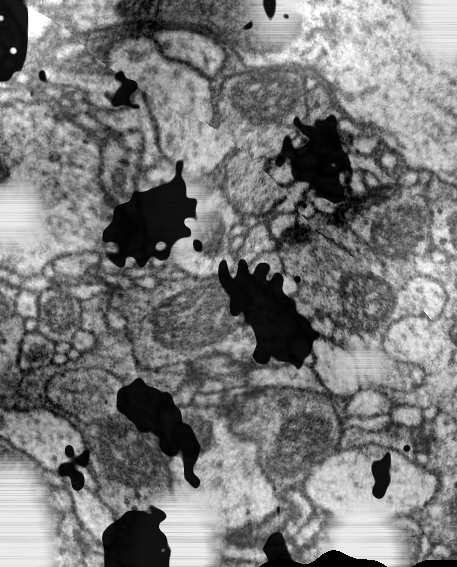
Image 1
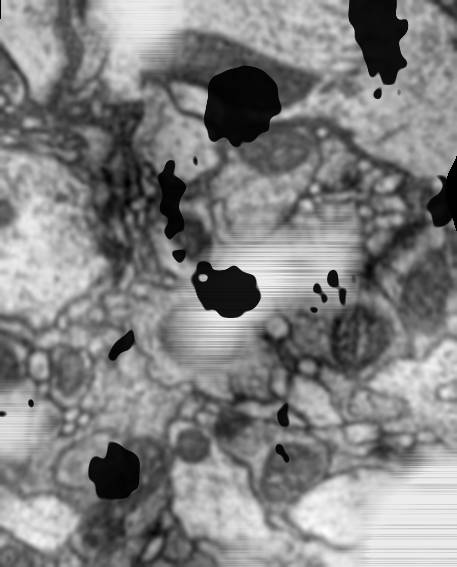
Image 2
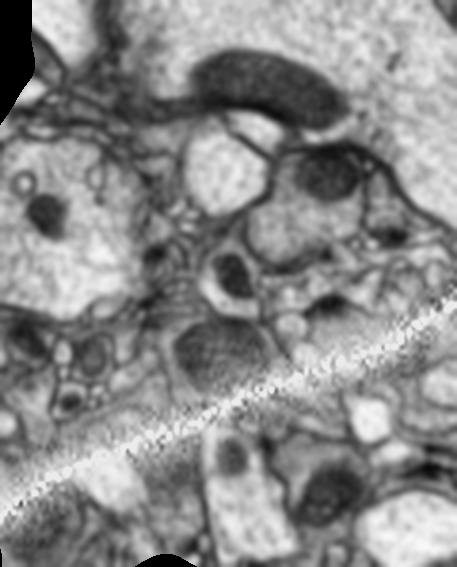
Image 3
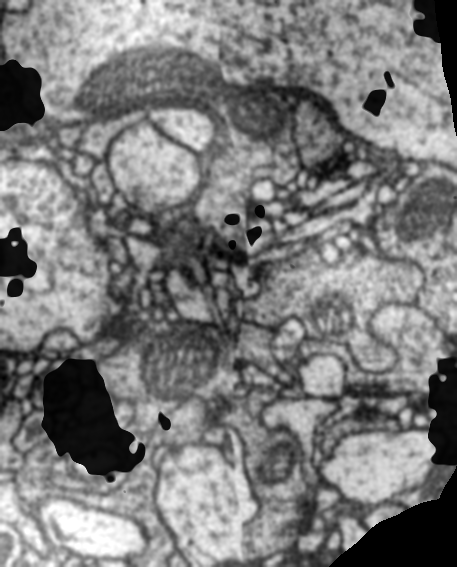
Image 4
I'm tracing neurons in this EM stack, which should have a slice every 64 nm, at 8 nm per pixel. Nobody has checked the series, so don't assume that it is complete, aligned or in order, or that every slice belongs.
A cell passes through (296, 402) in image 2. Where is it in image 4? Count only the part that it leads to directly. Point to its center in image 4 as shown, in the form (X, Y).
(323, 378)

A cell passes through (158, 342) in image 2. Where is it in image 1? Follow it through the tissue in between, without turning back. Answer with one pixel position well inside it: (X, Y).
(177, 321)

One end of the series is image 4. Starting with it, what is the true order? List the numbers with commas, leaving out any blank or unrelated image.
4, 3, 1, 2

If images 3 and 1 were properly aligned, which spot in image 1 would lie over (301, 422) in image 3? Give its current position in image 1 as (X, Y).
(273, 378)

